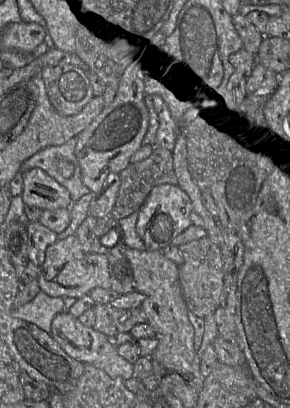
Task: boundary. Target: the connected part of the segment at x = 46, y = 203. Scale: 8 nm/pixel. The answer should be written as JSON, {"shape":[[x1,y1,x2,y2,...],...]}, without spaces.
{"shape":[[32,168,23,174,24,188,21,200,25,206,42,210,70,208,73,204,67,188,40,168]]}

